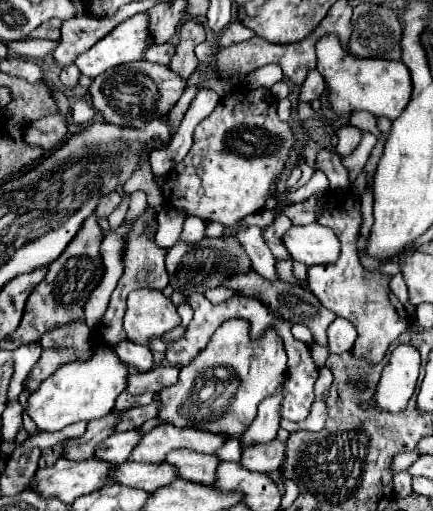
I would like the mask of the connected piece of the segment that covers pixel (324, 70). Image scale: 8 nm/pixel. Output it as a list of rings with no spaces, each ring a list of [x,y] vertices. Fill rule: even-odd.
[[[325,34],[315,44],[317,70],[327,84],[329,108],[339,118],[349,118],[357,110],[371,112],[375,118],[395,120],[411,100],[411,78],[407,66],[397,60],[383,58],[357,58],[349,50],[343,50],[337,34]]]

